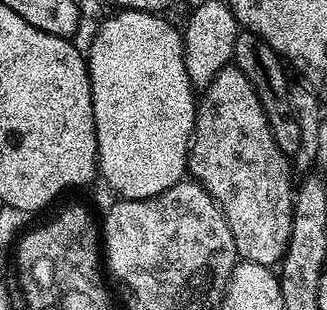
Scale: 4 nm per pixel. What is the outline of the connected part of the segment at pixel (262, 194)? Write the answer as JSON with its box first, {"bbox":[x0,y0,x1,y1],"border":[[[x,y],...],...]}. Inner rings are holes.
{"bbox":[186,63,296,266],"border":[[[233,63],[220,70],[197,102],[194,135],[190,138],[186,167],[189,176],[203,185],[222,209],[224,219],[232,231],[239,258],[261,265],[277,266],[286,253],[294,218],[296,183],[290,179],[292,161],[287,153],[276,147],[276,139],[252,83],[248,83],[244,71],[240,71]]]}

